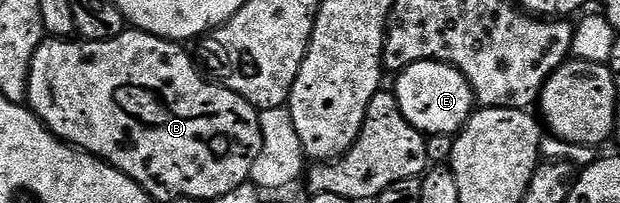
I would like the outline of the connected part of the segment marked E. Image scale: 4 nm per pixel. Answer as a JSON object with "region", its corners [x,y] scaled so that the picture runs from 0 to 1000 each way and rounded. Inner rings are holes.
{"region":[[[679,300],[642,355],[644,389],[634,443],[647,527],[647,557],[684,670],[726,665],[747,640],[768,542],[766,463],[756,399],[726,310]]]}

